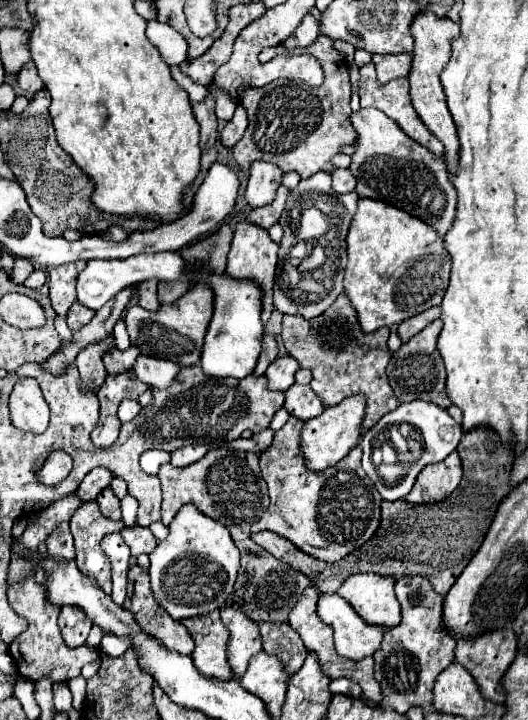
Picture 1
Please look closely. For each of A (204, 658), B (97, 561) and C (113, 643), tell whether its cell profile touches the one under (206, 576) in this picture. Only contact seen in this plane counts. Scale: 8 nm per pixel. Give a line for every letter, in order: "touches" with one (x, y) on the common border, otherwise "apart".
A: touches (201, 614)
B: apart
C: apart

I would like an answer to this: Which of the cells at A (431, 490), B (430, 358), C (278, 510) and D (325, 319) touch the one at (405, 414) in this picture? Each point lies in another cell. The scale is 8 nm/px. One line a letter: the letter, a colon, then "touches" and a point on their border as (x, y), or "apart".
A: touches (423, 468)
B: touches (425, 401)
C: touches (367, 475)
D: touches (381, 417)

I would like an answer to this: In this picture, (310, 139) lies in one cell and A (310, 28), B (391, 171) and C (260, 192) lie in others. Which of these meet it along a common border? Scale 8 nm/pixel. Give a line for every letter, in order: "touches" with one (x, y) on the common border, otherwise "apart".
A: touches (305, 46)
B: touches (353, 127)
C: touches (268, 162)

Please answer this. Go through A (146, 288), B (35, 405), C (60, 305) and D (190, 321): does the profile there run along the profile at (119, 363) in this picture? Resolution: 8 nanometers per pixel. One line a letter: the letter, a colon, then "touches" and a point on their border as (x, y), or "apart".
A: apart
B: apart
C: apart
D: touches (136, 347)

